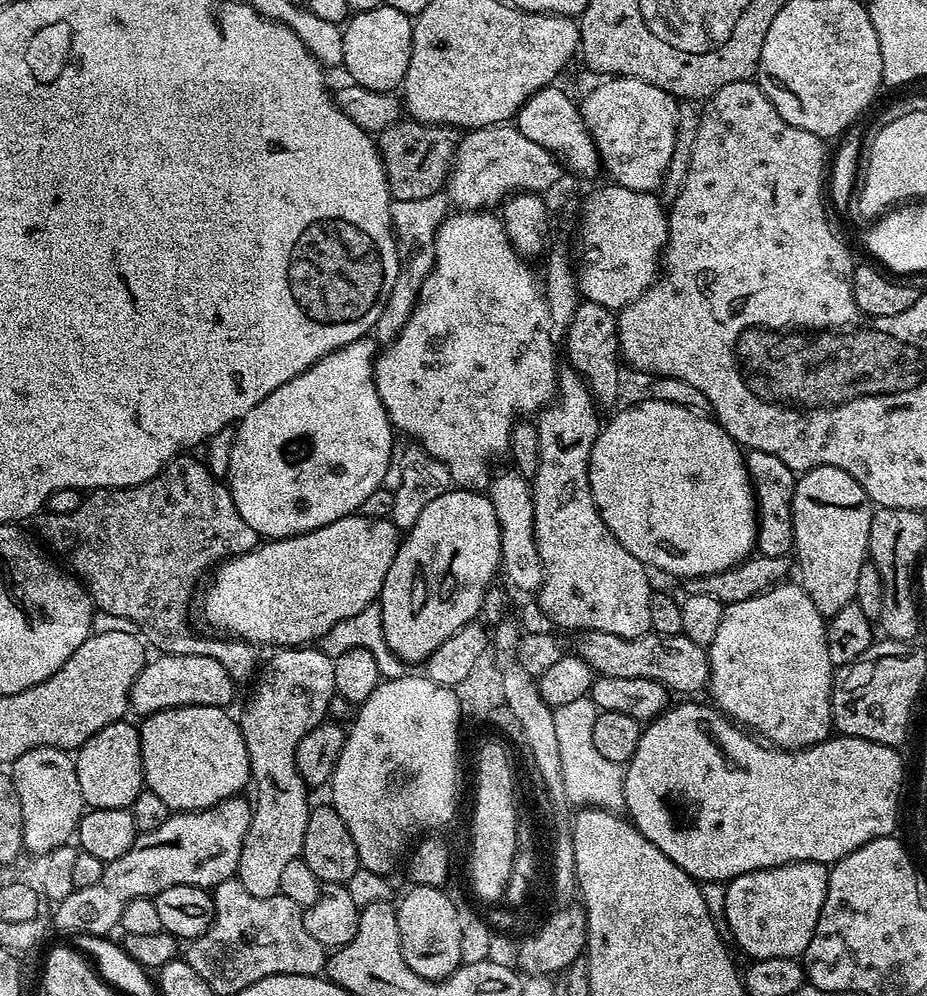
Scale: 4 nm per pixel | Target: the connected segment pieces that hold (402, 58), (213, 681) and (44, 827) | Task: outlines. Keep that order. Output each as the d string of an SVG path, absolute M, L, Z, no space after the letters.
M387 2L374 10L349 15L342 28L342 68L348 71L347 79L358 86L366 86L366 90L395 93L403 85L410 66L412 21L413 17L402 10L394 10Z
M163 654L149 659L138 678L132 683L130 708L140 718L153 716L156 712L165 712L167 708L185 708L186 706L210 706L211 708L229 707L238 688L237 681L226 674L226 666L209 656L182 654L166 656Z
M35 748L10 765L10 775L22 806L25 849L29 853L32 851L36 858L43 858L50 850L69 843L86 811L75 759L62 748Z

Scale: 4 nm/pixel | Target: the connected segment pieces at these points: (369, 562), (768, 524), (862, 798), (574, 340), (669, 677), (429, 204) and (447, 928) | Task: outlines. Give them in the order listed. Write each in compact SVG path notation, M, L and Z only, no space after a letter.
M359 514L343 516L338 522L330 522L302 536L260 542L248 552L223 561L211 573L208 589L204 597L203 592L199 597L198 608L200 604L205 622L217 628L212 629L217 633L260 646L276 644L277 649L308 646L323 641L324 635L338 626L338 622L362 614L366 606L379 601L386 570L390 570L390 562L394 562L401 543L401 533L391 519L379 520Z
M751 450L744 457L744 465L752 478L752 493L756 495L756 548L759 555L778 558L782 554L793 551L792 535L792 503L798 479L782 458L774 458L774 454L766 454L766 450Z
M673 703L661 716L647 721L638 738L638 750L634 758L624 768L624 807L627 819L645 836L666 858L673 860L681 870L697 882L727 882L747 872L759 868L777 868L798 860L818 862L831 866L846 854L858 850L866 842L883 836L891 836L897 830L896 815L900 812L900 787L904 784L904 764L895 747L891 744L870 742L866 738L833 735L821 744L812 744L809 748L777 748L761 742L751 731L745 730L735 720L729 720L719 708L711 703L676 704Z
M581 299L570 318L567 333L562 341L563 351L568 351L568 360L572 363L569 364L571 371L584 379L597 405L600 406L614 403L616 395L620 392L621 365L618 363L616 317L617 313L613 309L598 306L598 302Z
M651 630L634 638L618 638L618 634L588 632L574 648L592 667L596 676L606 678L650 678L668 688L669 693L704 692L708 686L710 662L705 645L690 642L685 636L663 636Z
M437 194L430 198L413 198L410 202L405 200L392 201L392 227L396 233L396 249L398 250L398 278L394 278L394 290L388 292L388 301L378 314L378 322L374 329L374 336L381 345L387 346L392 343L392 339L399 334L400 328L406 326L410 314L414 310L416 300L420 297L422 282L432 273L434 258L436 257L436 229L444 221L444 217L449 215L450 204L443 195Z
M409 887L409 892L395 905L398 938L406 966L427 980L445 980L460 967L462 958L462 915L443 887Z

